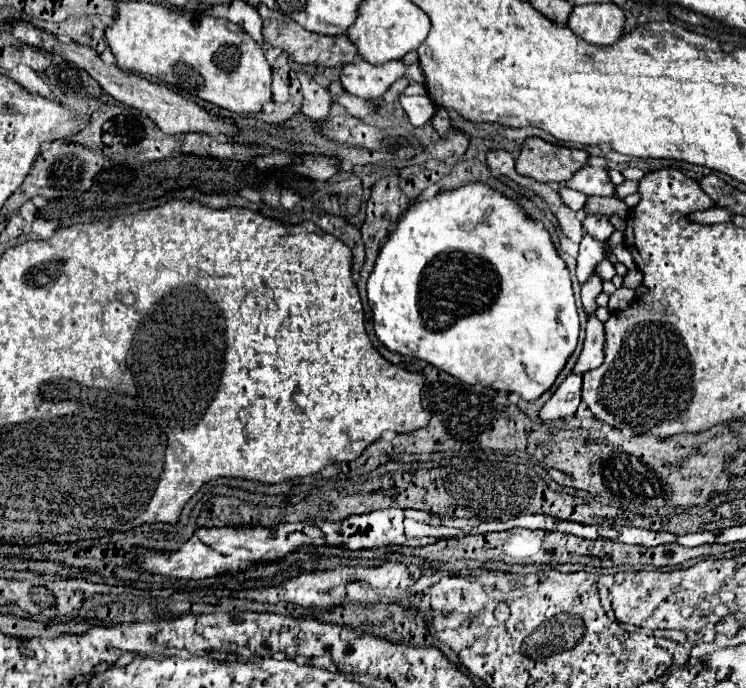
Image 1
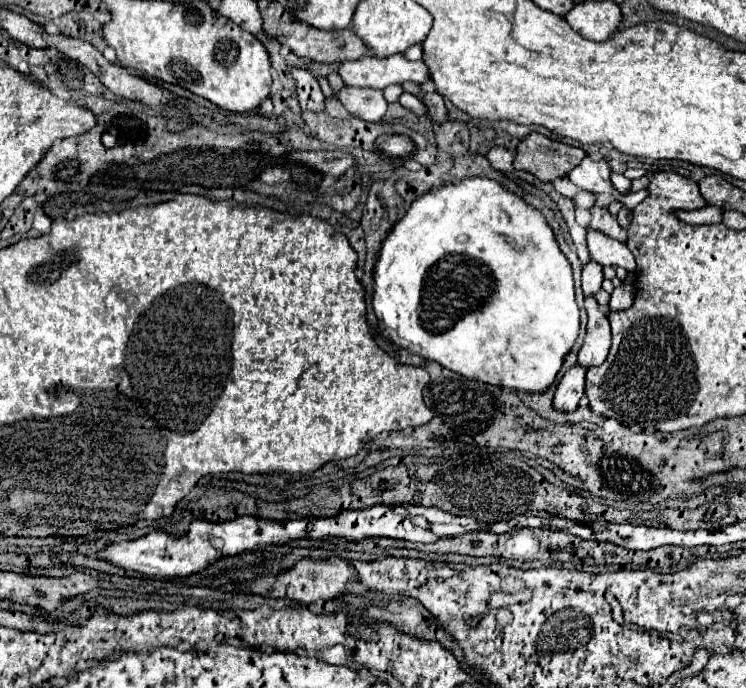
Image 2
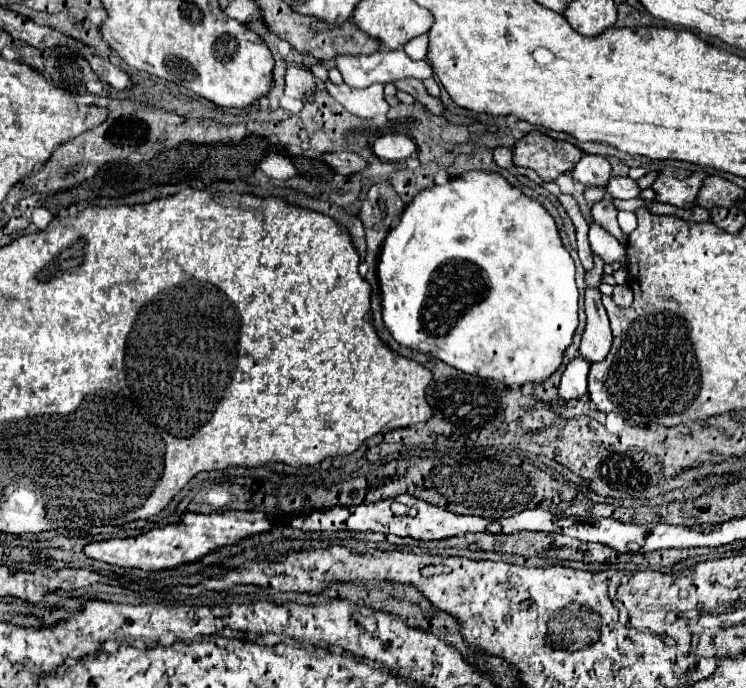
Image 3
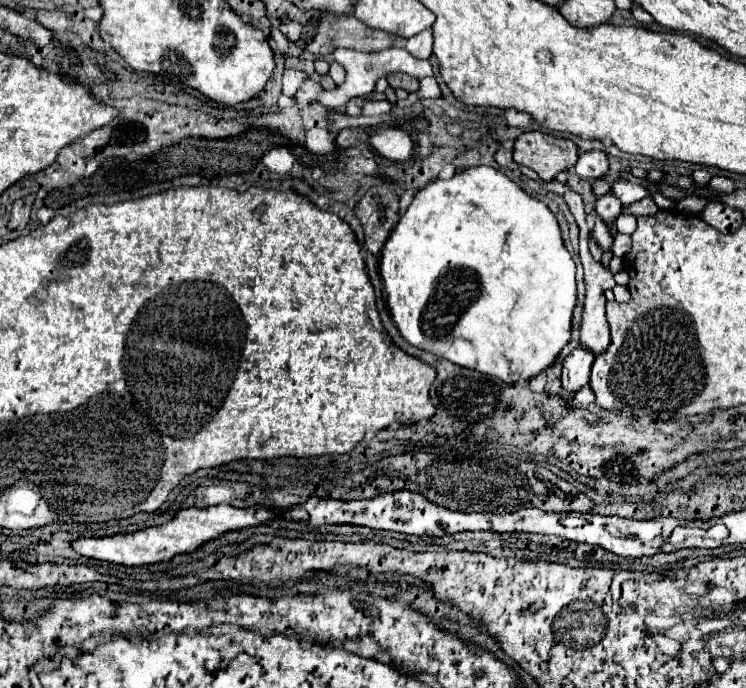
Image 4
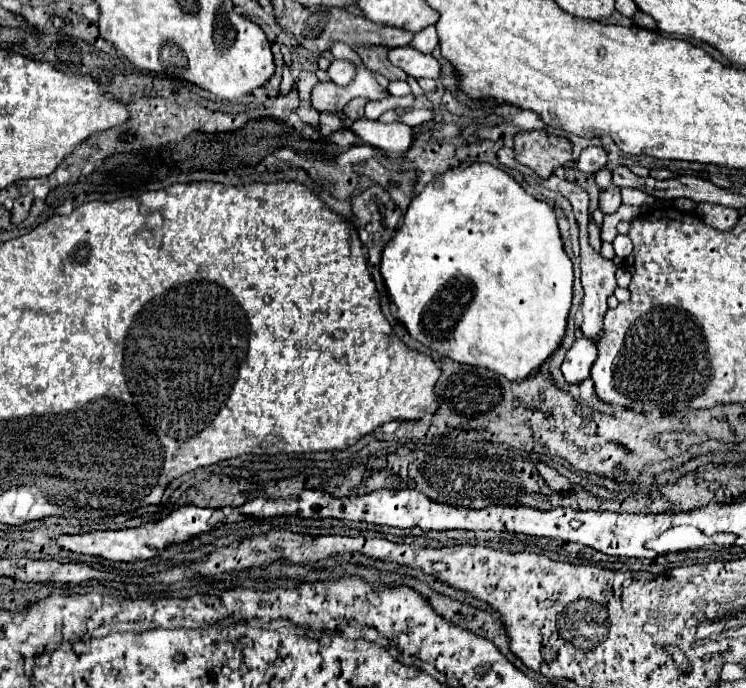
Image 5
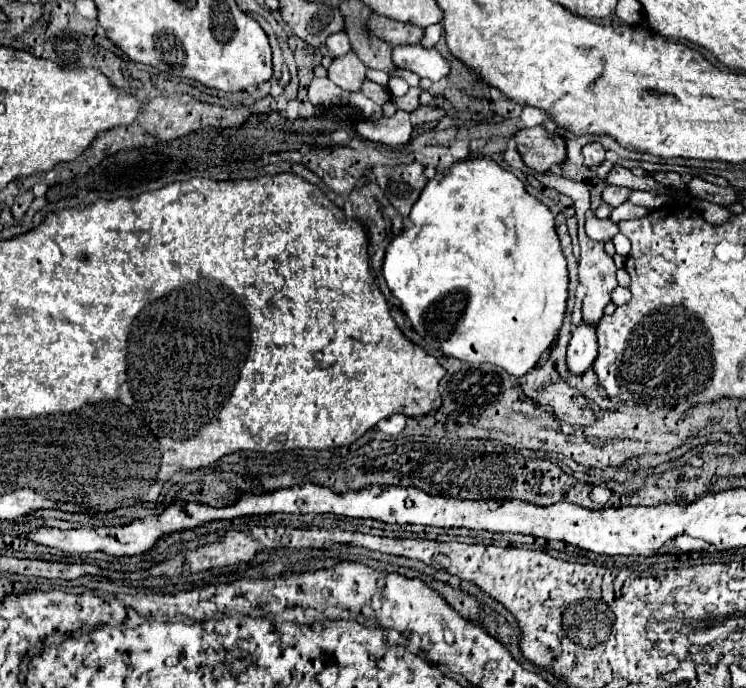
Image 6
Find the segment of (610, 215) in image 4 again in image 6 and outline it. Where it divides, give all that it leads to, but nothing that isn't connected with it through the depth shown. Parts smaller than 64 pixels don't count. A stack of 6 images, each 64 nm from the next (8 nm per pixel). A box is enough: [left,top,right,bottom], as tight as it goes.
[602,186,632,206]

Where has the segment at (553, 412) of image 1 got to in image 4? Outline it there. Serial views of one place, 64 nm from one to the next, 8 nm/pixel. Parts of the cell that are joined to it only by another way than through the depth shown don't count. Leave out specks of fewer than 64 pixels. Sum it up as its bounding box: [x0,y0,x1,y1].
[562,348,594,392]

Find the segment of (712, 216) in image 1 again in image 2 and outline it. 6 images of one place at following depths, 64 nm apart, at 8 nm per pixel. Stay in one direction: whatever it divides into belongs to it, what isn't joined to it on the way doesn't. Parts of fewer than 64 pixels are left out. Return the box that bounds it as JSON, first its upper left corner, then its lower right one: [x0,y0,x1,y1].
[677,205,722,225]

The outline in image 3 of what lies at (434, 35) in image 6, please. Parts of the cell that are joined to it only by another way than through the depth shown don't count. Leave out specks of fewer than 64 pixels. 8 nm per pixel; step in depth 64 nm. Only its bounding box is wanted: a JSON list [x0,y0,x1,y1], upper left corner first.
[404,34,428,60]

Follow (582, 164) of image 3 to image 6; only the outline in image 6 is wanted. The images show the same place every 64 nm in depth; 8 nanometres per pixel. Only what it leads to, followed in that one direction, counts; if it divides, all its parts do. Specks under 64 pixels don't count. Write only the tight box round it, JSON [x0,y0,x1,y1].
[582,142,604,166]

